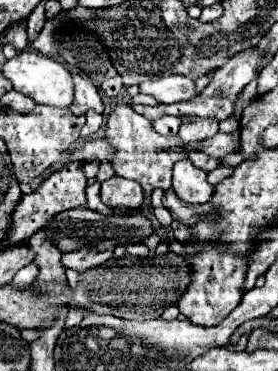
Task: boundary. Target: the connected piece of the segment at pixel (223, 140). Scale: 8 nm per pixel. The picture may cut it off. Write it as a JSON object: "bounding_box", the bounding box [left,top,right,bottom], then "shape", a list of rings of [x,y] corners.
{"bounding_box":[184,132,240,160],"shape":[[[218,132],[214,138],[208,138],[206,142],[198,142],[194,146],[186,144],[184,148],[186,148],[186,152],[190,152],[190,150],[202,150],[204,154],[208,154],[210,157],[222,160],[227,154],[239,151],[240,138],[236,138],[232,134],[220,134]]]}

